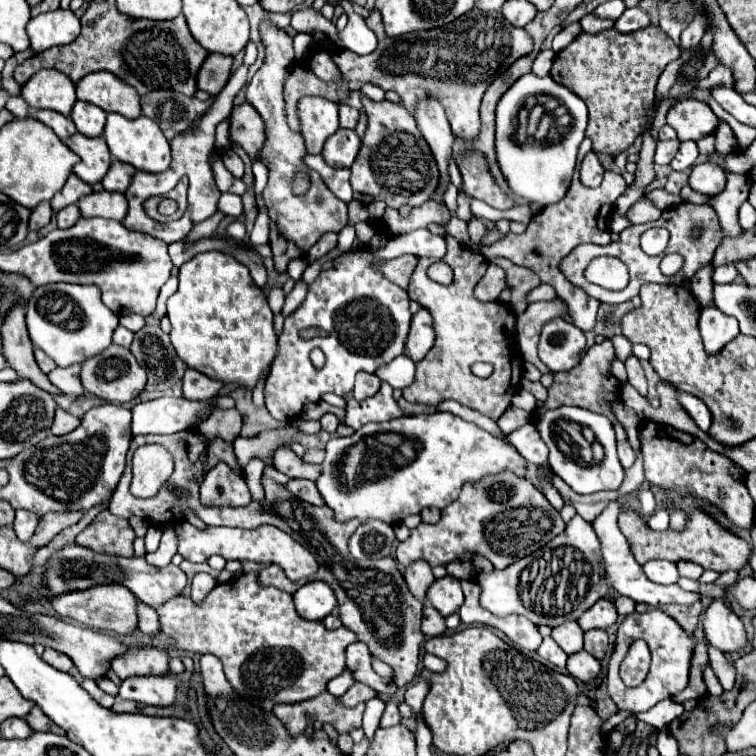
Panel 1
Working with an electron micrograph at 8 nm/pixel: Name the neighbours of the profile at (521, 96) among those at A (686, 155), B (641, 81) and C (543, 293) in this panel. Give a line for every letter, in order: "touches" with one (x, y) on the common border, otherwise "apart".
A: apart
B: touches (577, 95)
C: apart

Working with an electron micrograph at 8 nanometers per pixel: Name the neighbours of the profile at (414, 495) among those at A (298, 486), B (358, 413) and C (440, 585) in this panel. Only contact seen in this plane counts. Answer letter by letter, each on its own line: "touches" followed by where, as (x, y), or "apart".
A: touches (320, 493)
B: touches (379, 421)
C: apart

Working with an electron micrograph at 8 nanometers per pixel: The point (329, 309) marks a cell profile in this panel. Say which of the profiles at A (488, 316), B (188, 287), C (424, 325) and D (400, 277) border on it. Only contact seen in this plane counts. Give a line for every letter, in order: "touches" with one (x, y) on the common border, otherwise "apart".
A: touches (446, 247)
B: touches (275, 352)
C: touches (407, 334)
D: touches (387, 277)

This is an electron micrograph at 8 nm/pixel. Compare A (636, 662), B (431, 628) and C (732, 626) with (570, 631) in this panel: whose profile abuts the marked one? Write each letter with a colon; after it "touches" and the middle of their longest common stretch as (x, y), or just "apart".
A: apart
B: apart
C: apart

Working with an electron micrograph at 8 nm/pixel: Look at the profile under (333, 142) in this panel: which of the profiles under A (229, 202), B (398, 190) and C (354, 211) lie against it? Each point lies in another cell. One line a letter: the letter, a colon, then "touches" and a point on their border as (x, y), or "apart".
A: apart
B: touches (357, 153)
C: apart

